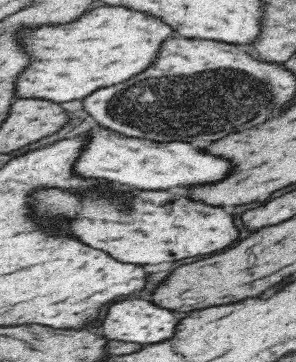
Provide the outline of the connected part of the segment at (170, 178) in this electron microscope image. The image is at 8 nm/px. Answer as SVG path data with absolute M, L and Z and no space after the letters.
M99 127L91 129L91 143L87 145L87 151L81 153L75 171L81 177L97 177L97 179L107 179L123 185L131 185L137 189L173 189L173 187L195 187L195 185L209 185L209 183L219 183L225 177L231 175L233 165L227 159L215 157L211 153L199 151L197 147L189 143L155 143L149 139L129 139L129 137L119 137L117 133Z

